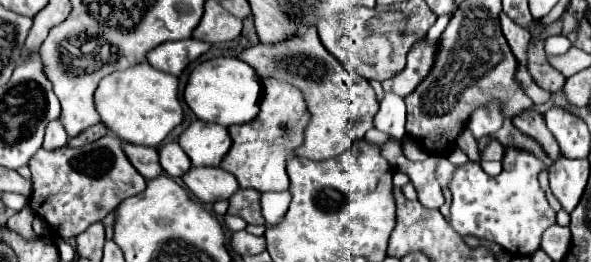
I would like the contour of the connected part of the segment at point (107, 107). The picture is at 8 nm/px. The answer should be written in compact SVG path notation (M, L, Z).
M141 62L105 76L95 92L95 106L101 122L121 140L141 146L159 146L167 134L183 122L183 108L177 90L177 76L153 68L149 62Z

